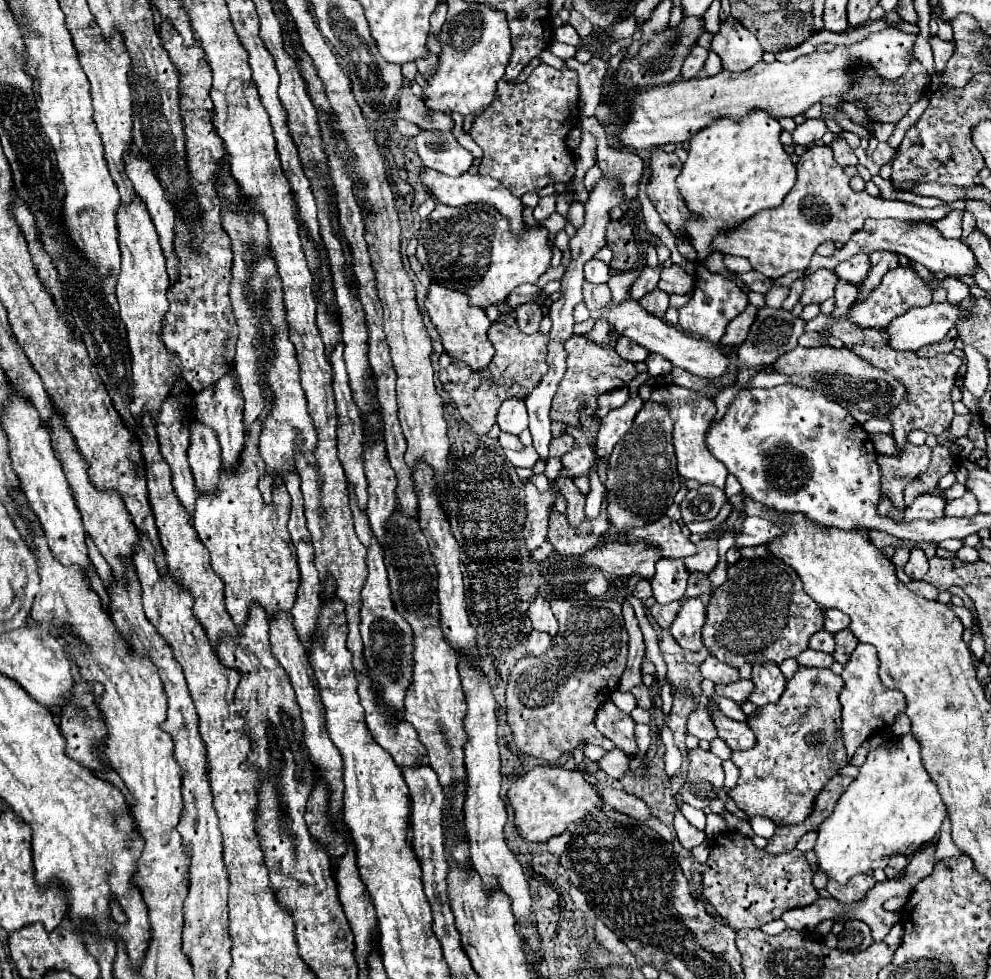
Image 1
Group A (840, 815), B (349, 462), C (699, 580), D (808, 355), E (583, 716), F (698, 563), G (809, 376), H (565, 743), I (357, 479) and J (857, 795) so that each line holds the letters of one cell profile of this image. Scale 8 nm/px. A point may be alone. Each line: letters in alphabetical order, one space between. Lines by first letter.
A J
B I
C
D G
E H
F

